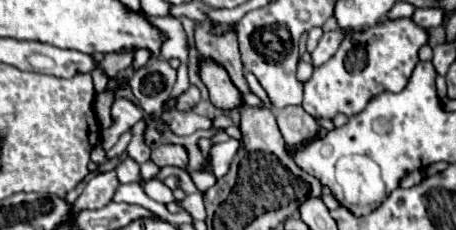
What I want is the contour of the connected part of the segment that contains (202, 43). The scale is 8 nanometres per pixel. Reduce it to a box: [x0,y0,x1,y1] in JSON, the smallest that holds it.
[195,20,249,92]

